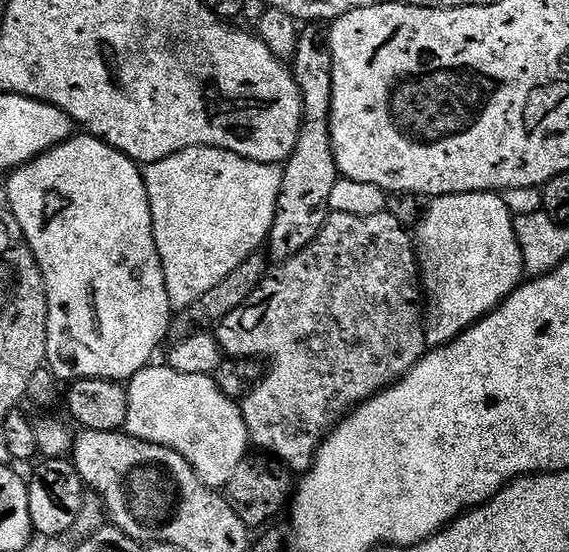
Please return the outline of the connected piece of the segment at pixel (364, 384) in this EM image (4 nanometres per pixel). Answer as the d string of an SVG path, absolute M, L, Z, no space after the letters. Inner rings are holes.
M332 213L327 216L327 223L323 227L323 232L315 238L314 243L309 244L305 250L294 255L292 259L288 259L286 263L278 264L259 284L259 288L250 295L246 305L233 309L233 313L229 313L229 317L225 317L223 322L218 324L217 338L219 344L232 360L256 359L267 363L268 361L271 362L271 368L270 365L266 368L263 377L241 403L250 442L254 446L256 443L259 446L256 448L260 452L286 463L292 469L298 468L298 463L301 465L300 468L310 467L319 447L323 444L323 440L331 434L333 428L344 417L350 415L356 407L366 403L376 393L387 390L411 372L413 365L417 365L417 361L422 359L429 350L423 332L425 303L421 298L420 279L417 252L413 246L412 236L405 230L403 223L397 221L397 217L393 217L389 213L374 215L373 217L353 217L349 213Z

